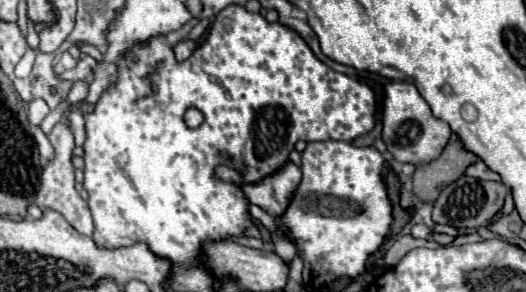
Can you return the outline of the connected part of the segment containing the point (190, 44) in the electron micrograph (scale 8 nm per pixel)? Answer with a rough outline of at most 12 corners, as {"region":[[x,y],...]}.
{"region":[[179,41],[173,47],[179,63],[193,53],[195,41]]}

